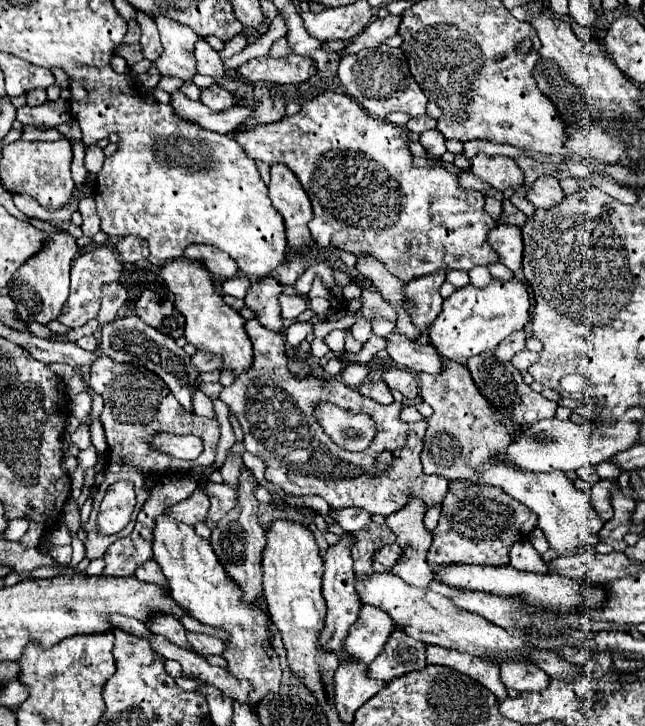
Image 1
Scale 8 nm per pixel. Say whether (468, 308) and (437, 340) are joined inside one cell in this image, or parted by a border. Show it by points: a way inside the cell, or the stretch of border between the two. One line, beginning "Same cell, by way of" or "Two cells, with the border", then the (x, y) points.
Same cell, by way of (436, 338)

